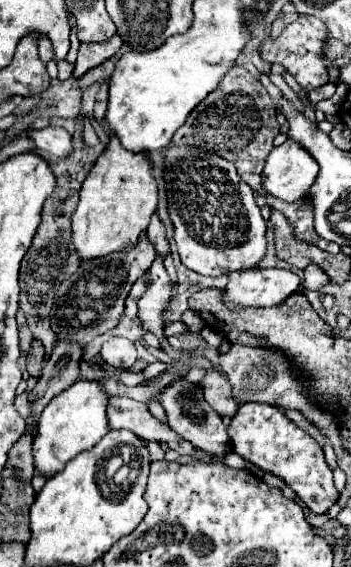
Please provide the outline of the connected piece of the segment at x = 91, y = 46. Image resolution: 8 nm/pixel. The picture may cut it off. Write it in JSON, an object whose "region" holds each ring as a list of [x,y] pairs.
{"region":[[[117,34],[113,38],[109,38],[107,42],[89,42],[89,44],[81,42],[73,74],[75,76],[83,76],[87,70],[99,66],[107,58],[115,56],[115,52],[121,48],[121,44],[123,44],[123,40]]]}

